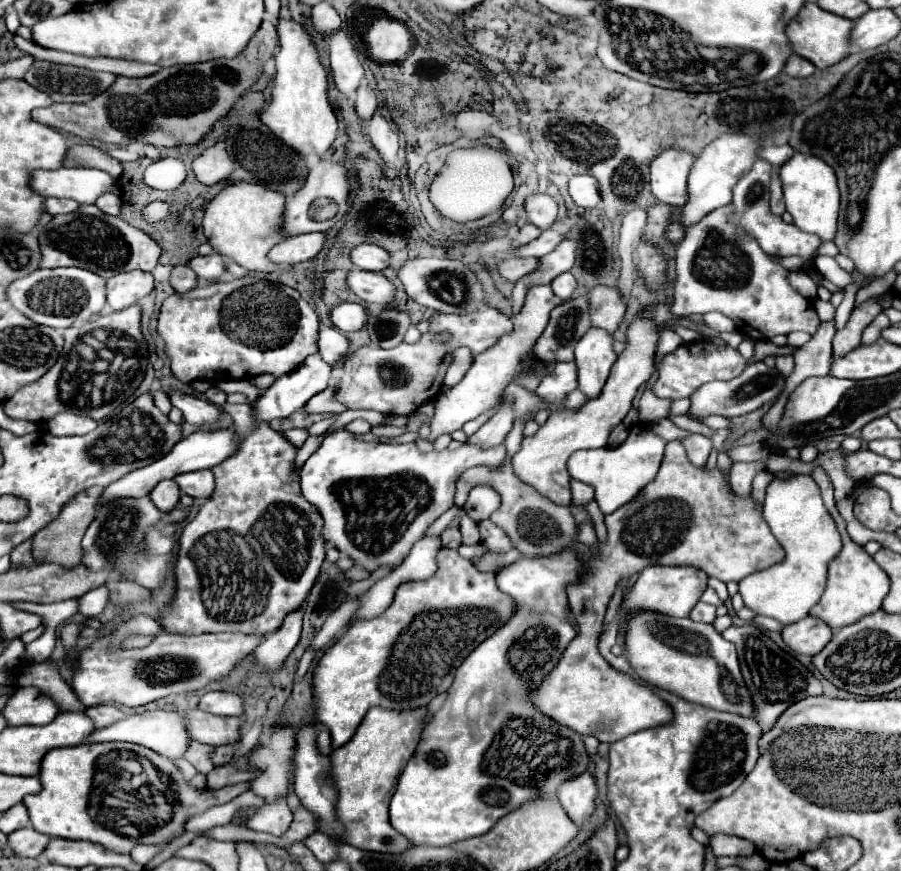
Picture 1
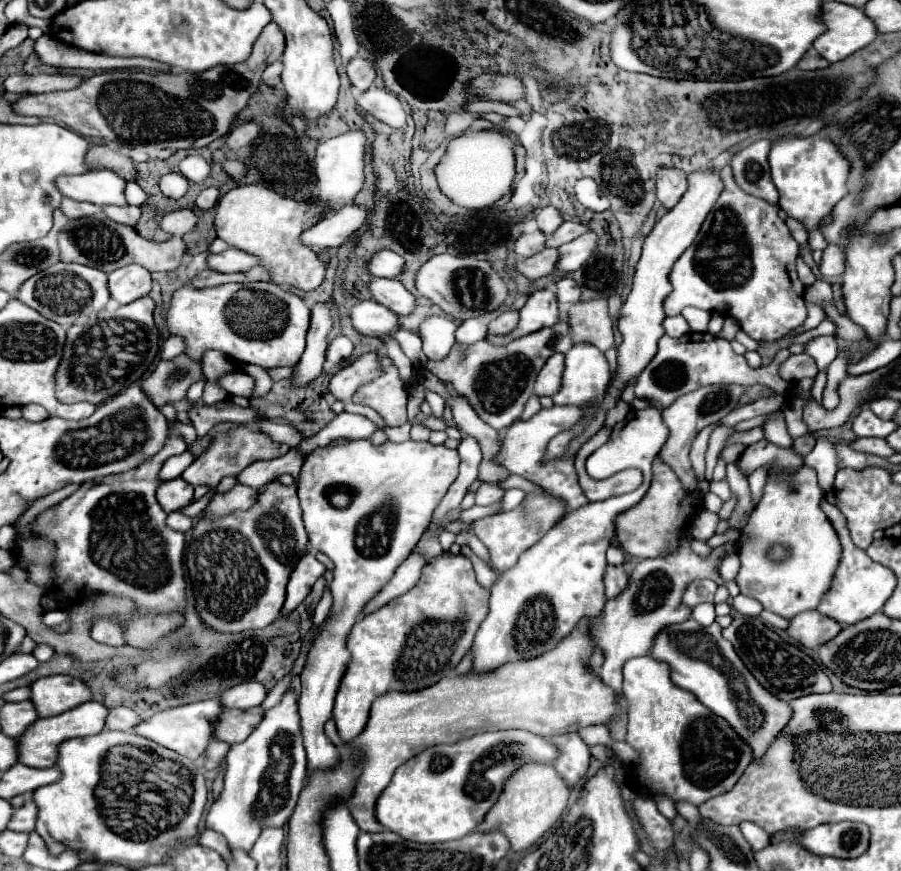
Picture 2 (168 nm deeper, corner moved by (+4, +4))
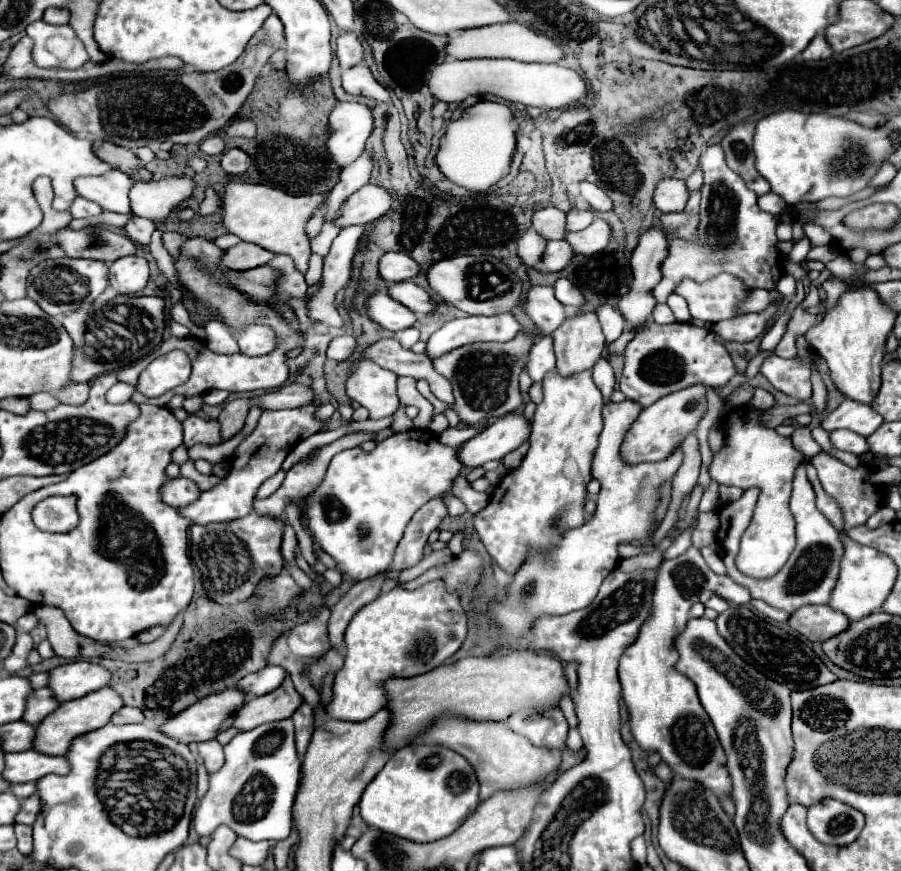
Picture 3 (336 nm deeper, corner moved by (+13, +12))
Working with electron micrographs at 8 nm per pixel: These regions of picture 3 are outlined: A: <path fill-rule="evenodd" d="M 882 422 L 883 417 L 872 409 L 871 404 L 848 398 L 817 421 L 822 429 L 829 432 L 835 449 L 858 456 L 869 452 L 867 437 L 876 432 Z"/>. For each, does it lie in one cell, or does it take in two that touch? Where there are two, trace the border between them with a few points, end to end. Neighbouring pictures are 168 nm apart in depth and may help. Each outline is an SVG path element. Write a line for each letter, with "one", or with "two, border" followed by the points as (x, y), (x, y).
A: two, border (829, 432), (834, 429), (849, 429), (866, 438)

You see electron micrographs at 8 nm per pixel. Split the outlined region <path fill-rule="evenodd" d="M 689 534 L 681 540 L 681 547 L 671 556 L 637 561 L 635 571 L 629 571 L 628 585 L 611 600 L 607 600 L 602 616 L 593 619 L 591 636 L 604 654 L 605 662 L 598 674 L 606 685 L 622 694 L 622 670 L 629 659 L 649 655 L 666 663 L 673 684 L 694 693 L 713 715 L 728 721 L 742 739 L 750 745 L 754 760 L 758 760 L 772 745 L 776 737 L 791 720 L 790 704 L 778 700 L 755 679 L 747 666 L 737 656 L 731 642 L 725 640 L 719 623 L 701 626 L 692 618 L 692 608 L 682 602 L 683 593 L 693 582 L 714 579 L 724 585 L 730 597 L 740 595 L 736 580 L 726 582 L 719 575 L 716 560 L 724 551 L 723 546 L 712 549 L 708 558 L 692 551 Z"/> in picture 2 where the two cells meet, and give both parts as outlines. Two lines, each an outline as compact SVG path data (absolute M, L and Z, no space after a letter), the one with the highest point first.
M689 534L681 540L681 547L671 556L656 559L642 559L637 561L635 571L629 571L628 585L611 600L607 600L602 616L593 619L591 636L604 654L605 662L598 669L598 674L606 685L622 694L622 670L629 659L647 655L653 640L662 629L674 623L683 623L692 618L692 608L687 608L682 602L683 593L693 582L701 579L714 579L719 585L724 585L730 597L740 595L736 580L726 582L719 575L716 560L724 551L723 546L712 549L708 558L702 558L692 551Z
M690 618L662 629L653 640L649 657L666 663L673 684L694 693L713 715L728 721L742 739L750 745L754 760L758 760L791 720L790 704L778 700L755 679L737 656L731 642L725 640L719 623L707 627Z

